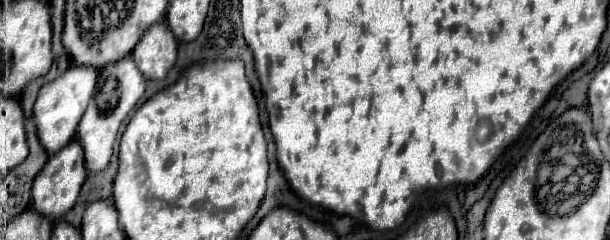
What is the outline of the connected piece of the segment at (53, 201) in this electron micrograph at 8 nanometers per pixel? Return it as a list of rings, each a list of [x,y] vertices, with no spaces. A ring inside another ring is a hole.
[[[70,141],[62,151],[58,151],[54,157],[50,157],[46,167],[36,175],[34,185],[32,185],[32,209],[38,215],[58,221],[76,205],[84,179],[86,179],[86,167],[82,167],[82,147],[78,147],[78,143],[74,143],[74,141]]]

